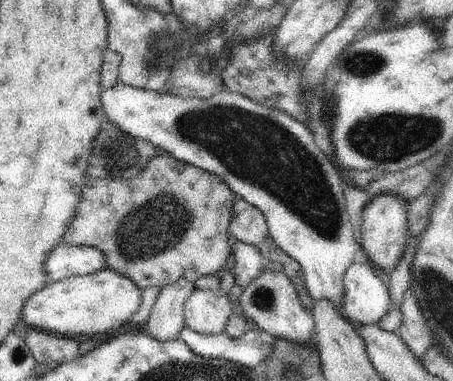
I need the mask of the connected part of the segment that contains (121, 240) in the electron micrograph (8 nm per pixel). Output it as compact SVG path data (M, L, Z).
M164 151L161 155L151 158L137 177L132 177L131 179L94 178L94 180L88 180L80 193L78 208L74 213L74 220L71 220L70 226L66 228L63 240L66 244L82 245L84 248L98 249L98 252L101 252L102 256L105 256L106 269L114 269L116 272L130 277L141 289L150 288L150 286L158 286L158 288L163 289L174 284L179 278L187 278L189 281L196 282L199 278L223 273L230 268L233 254L233 240L229 234L229 222L236 199L237 197L233 188L230 188L230 185L221 176L180 160L172 153Z

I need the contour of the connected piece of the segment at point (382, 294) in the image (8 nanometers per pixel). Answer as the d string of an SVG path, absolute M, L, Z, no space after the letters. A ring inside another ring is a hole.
M360 260L352 263L344 273L343 295L344 310L351 320L350 324L378 325L380 320L384 318L384 314L393 306L390 295L388 295L388 286L379 276L374 274L370 264Z

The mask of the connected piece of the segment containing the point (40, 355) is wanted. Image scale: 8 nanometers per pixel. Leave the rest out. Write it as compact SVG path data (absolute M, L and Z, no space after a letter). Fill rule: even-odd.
M31 328L25 338L27 347L38 363L66 364L77 356L78 342L72 336L62 336Z

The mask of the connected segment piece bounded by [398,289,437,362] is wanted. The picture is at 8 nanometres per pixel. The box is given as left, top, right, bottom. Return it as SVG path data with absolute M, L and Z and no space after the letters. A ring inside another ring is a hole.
M412 289L406 290L403 294L400 307L398 309L403 314L403 323L401 324L398 335L406 343L406 346L412 350L414 356L421 362L421 356L426 349L432 346L434 337L425 326L428 320L423 315L419 302Z

